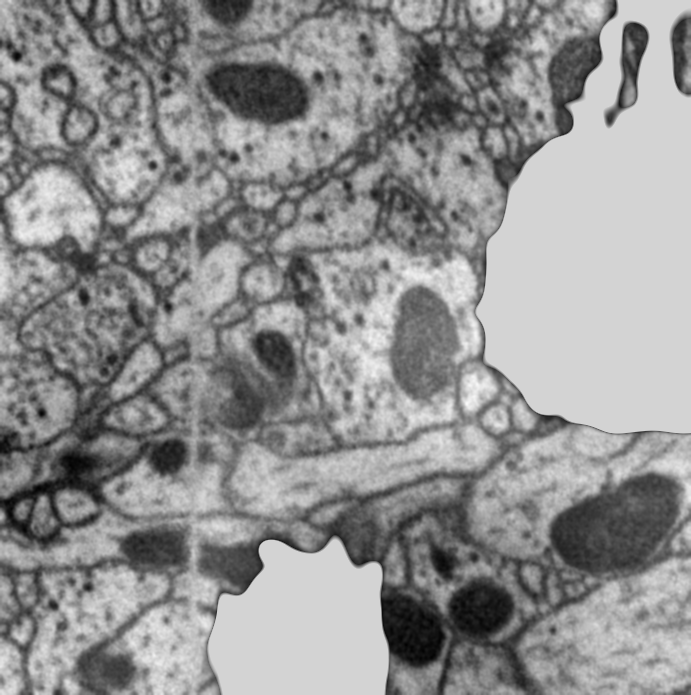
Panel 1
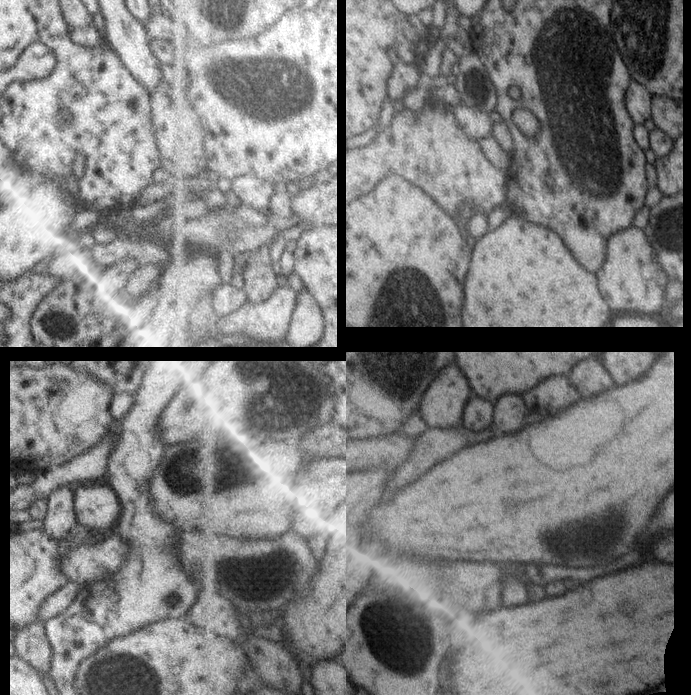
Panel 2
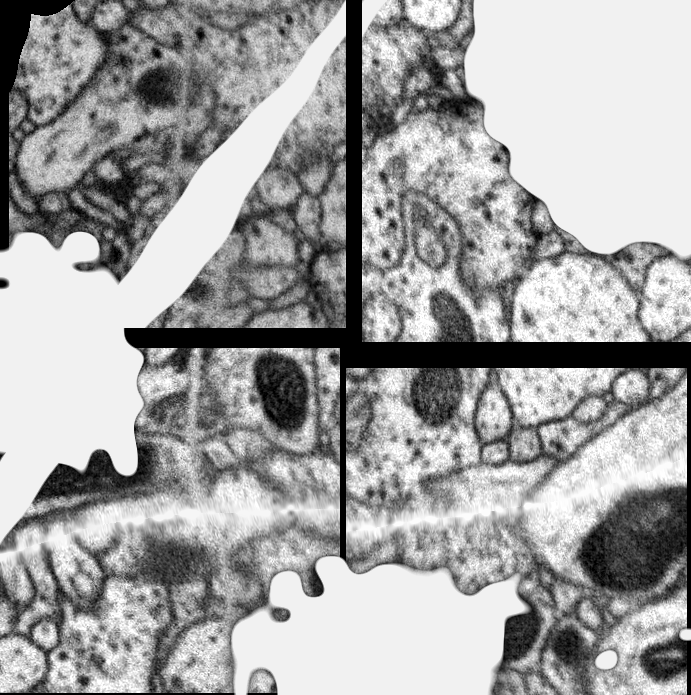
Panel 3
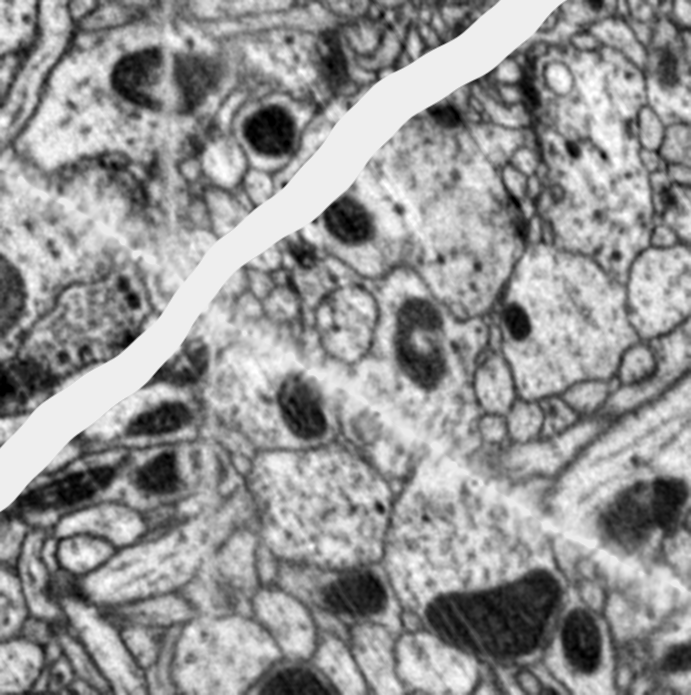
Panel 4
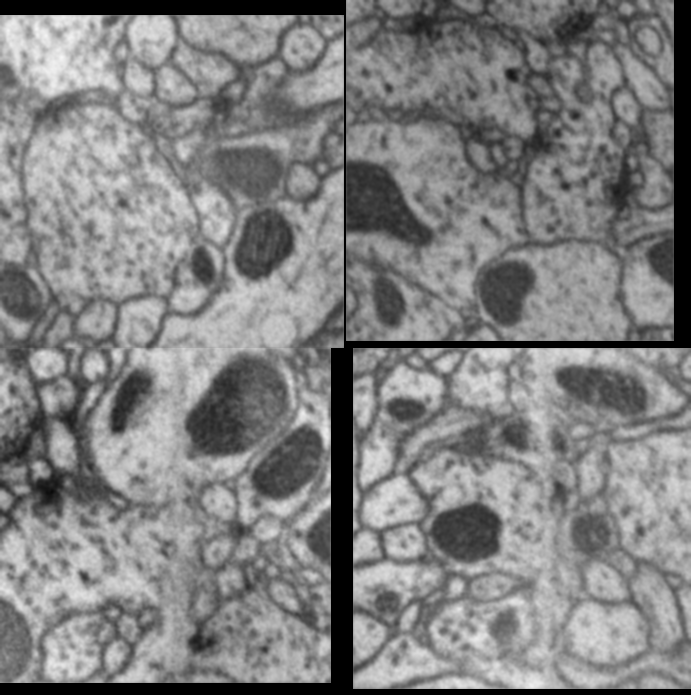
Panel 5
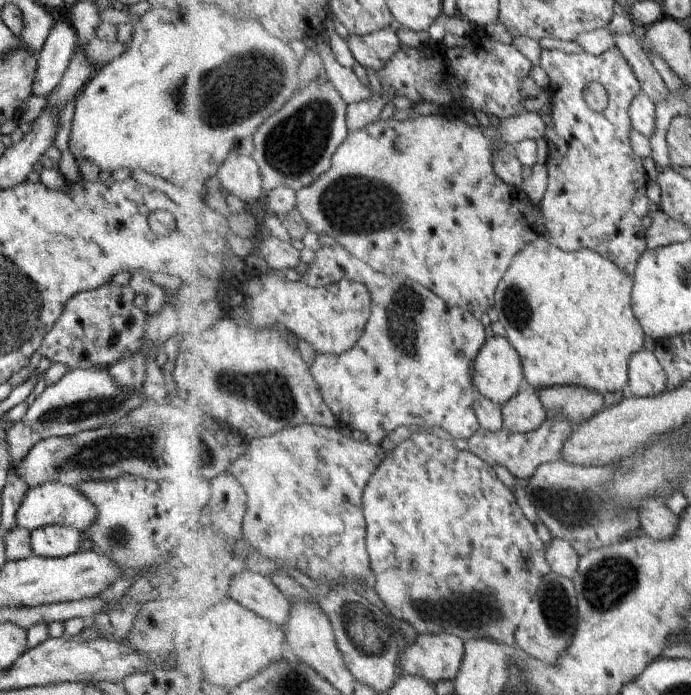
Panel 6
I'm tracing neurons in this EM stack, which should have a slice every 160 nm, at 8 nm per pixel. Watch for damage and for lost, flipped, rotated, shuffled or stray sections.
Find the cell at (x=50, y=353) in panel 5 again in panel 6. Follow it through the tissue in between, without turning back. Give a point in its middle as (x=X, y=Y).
(x=55, y=54)

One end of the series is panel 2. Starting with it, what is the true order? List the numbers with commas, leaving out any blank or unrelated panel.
2, 1, 3, 4, 6, 5

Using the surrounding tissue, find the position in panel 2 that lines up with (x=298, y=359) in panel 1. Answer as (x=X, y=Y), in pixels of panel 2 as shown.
(x=302, y=366)

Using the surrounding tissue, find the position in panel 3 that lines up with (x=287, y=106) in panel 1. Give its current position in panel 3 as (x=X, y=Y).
(x=275, y=80)

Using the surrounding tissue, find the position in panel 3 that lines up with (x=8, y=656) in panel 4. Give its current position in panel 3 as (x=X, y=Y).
(x=10, y=647)

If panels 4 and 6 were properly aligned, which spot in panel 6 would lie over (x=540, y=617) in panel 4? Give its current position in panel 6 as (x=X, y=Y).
(x=518, y=597)

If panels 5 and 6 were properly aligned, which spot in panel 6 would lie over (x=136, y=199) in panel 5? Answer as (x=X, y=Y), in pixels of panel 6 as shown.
(x=483, y=532)

